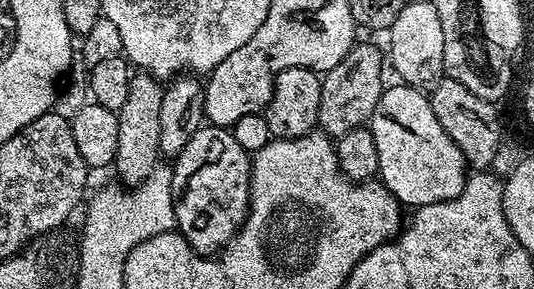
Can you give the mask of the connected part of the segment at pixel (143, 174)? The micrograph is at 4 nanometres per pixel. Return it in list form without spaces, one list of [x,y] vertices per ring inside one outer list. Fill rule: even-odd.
[[[145,71],[133,74],[128,83],[128,99],[116,110],[120,135],[116,138],[113,168],[118,169],[117,180],[123,186],[133,187],[148,179],[160,161],[160,103],[164,103],[163,82]]]

